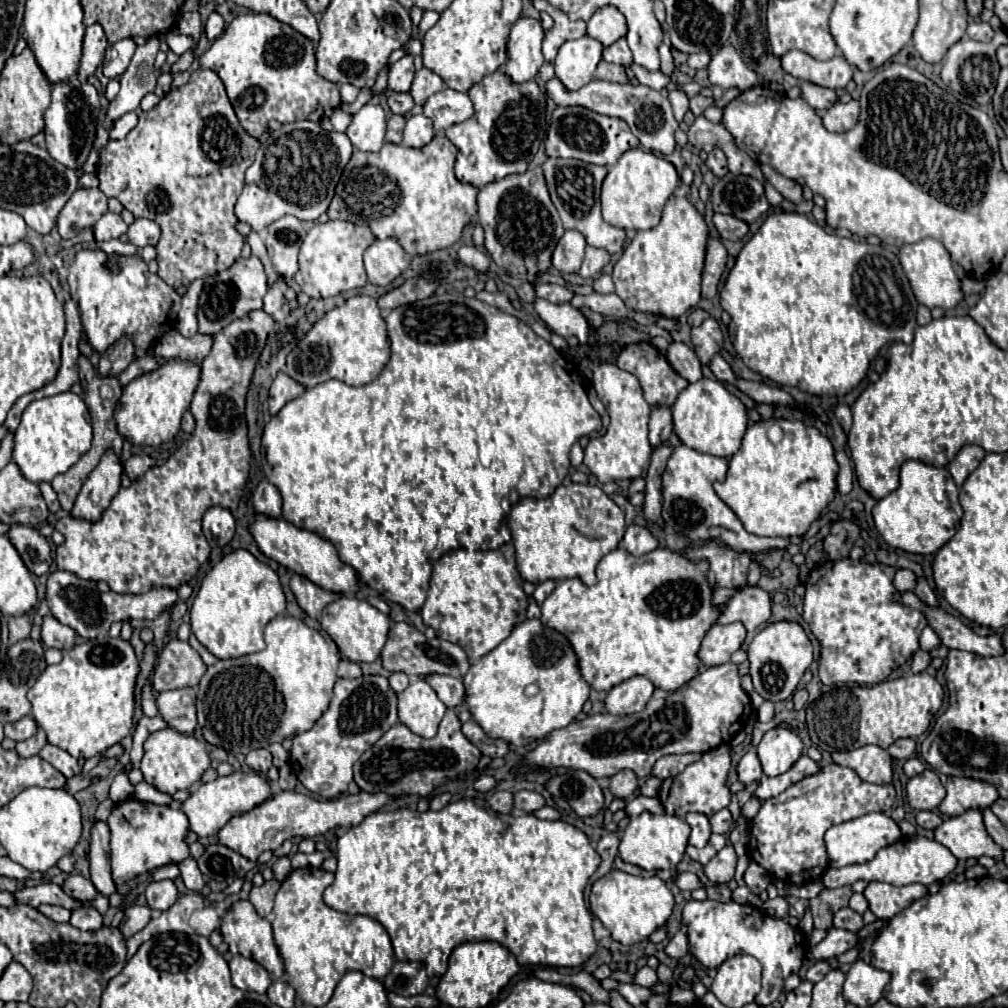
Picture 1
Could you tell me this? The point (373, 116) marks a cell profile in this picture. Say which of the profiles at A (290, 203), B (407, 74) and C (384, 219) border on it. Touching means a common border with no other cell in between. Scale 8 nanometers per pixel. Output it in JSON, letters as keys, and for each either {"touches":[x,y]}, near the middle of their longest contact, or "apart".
{"A":{"touches":[349,140]},"B":"apart","C":{"touches":[370,151]}}

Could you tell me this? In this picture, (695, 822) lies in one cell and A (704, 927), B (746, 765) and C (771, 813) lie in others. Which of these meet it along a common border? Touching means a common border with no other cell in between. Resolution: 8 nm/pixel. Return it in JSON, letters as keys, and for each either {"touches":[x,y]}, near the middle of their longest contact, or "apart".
{"A":"apart","B":"apart","C":"apart"}

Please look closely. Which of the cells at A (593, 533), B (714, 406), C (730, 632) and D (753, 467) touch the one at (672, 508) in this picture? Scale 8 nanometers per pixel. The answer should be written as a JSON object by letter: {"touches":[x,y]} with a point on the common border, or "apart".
{"A":"apart","B":{"touches":[701,452]},"C":"apart","D":{"touches":[735,513]}}

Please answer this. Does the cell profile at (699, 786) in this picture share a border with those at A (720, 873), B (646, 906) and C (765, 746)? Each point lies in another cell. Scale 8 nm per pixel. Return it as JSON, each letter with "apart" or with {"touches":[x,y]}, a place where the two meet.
{"A":"apart","B":"apart","C":"apart"}

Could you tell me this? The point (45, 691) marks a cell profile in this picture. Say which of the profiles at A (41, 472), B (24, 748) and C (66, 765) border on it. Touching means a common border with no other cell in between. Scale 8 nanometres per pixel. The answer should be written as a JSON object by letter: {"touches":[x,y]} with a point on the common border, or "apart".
{"A":"apart","B":{"touches":[45,734]},"C":{"touches":[63,749]}}

